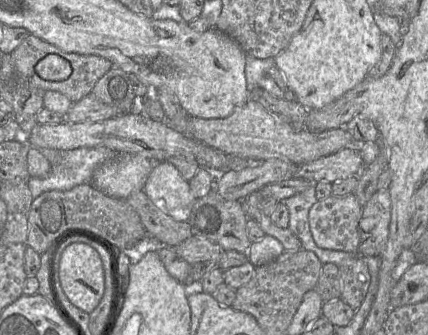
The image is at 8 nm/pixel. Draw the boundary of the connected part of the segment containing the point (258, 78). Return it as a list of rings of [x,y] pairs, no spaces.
[[[246,54],[245,77],[249,92],[255,88],[261,88],[276,98],[284,98],[284,91],[269,75],[269,70],[274,65],[276,65],[275,58],[258,59]]]

